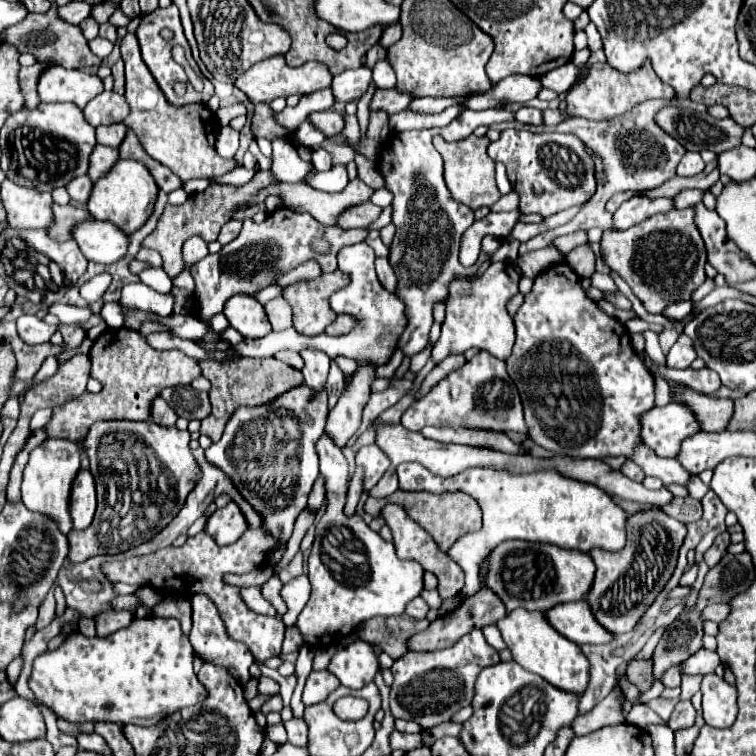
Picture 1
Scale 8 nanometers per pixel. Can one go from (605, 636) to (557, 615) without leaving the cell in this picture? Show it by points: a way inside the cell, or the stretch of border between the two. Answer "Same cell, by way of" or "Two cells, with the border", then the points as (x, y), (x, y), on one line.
Same cell, by way of (588, 622)

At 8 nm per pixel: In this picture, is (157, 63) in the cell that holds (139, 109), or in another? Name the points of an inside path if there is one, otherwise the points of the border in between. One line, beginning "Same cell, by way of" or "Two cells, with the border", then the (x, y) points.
Two cells, with the border (139, 43), (141, 56), (143, 62), (147, 65), (147, 70), (150, 70), (155, 82), (158, 82), (159, 90), (163, 91), (167, 102), (172, 103)

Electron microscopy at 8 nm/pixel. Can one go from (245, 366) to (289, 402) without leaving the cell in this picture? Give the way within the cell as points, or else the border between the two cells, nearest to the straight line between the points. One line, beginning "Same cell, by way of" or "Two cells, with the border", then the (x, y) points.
Two cells, with the border (228, 423), (238, 407), (257, 407), (271, 403), (271, 400), (276, 400), (279, 396), (282, 396), (283, 392), (291, 391), (291, 388), (305, 384)

